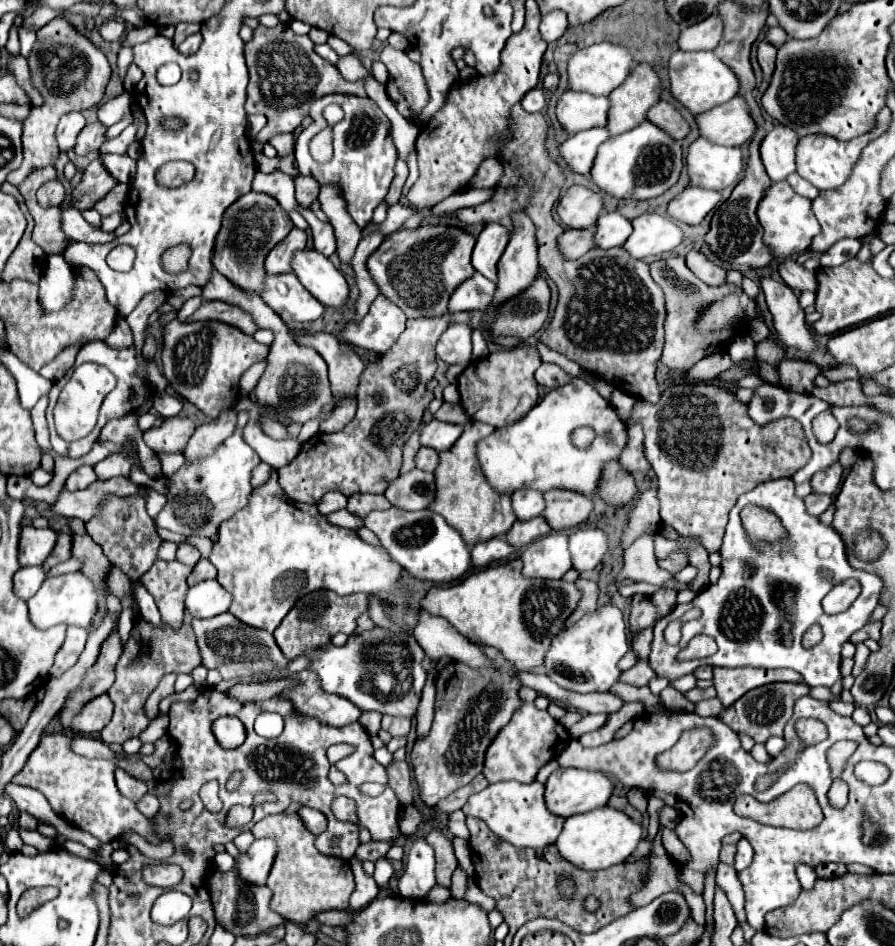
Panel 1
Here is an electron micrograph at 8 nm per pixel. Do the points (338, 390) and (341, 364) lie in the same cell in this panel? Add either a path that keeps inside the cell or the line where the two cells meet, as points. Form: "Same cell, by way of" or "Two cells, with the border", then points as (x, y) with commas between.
Same cell, by way of (344, 377)

